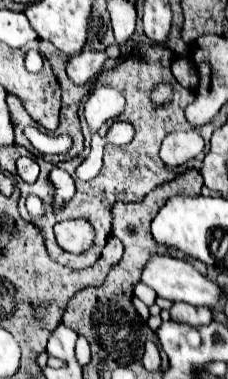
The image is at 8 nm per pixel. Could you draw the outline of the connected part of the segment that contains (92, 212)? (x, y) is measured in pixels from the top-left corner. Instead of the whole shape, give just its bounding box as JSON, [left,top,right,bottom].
[32,44,195,268]

